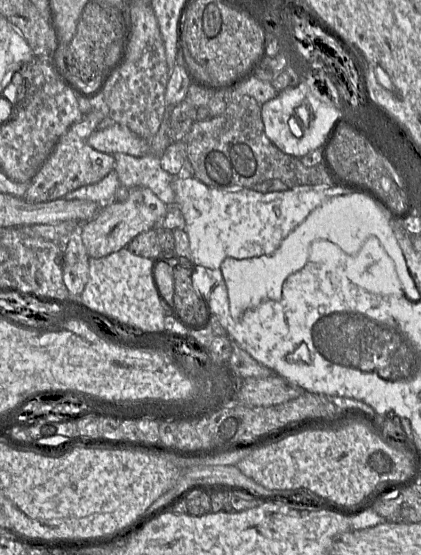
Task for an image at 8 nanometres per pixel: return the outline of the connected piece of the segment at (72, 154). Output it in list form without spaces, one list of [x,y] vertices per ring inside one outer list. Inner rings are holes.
[[[103,92],[89,99],[91,109],[88,114],[73,124],[58,140],[48,159],[30,180],[24,199],[30,202],[46,202],[60,198],[82,186],[99,182],[115,169],[112,154],[98,151],[87,142],[88,137],[97,129],[114,123]]]

